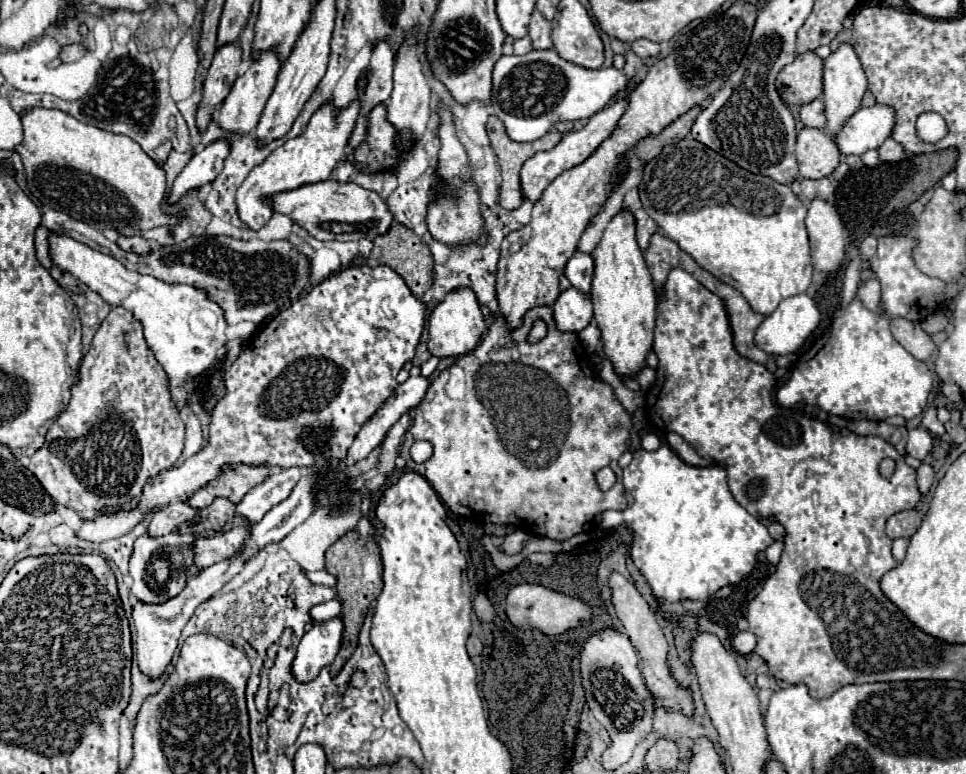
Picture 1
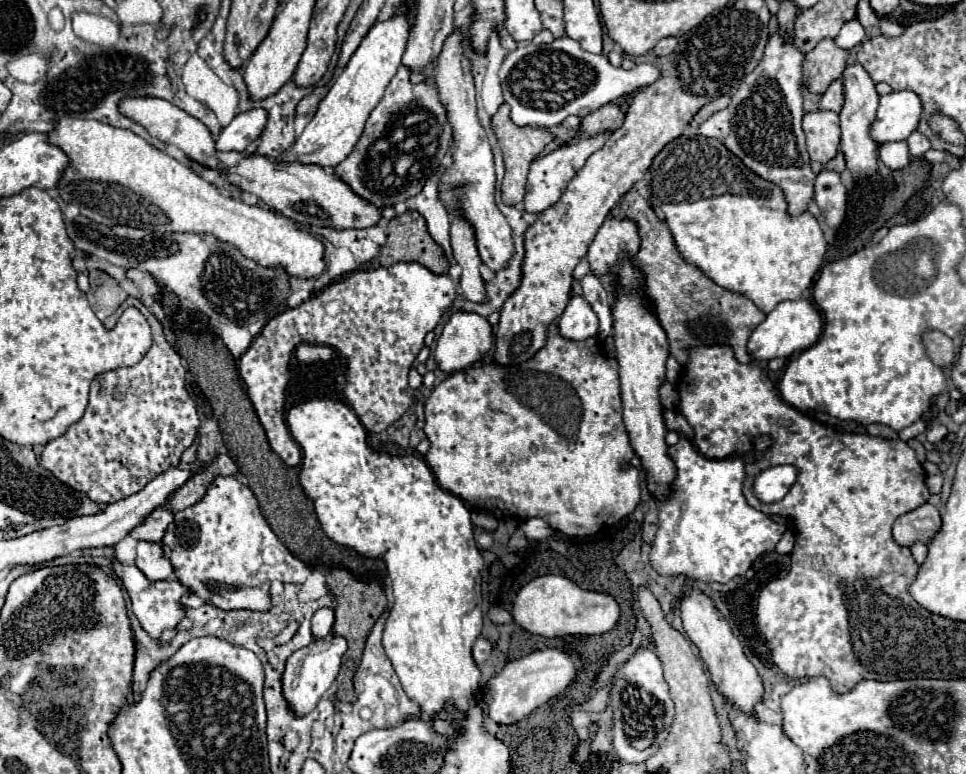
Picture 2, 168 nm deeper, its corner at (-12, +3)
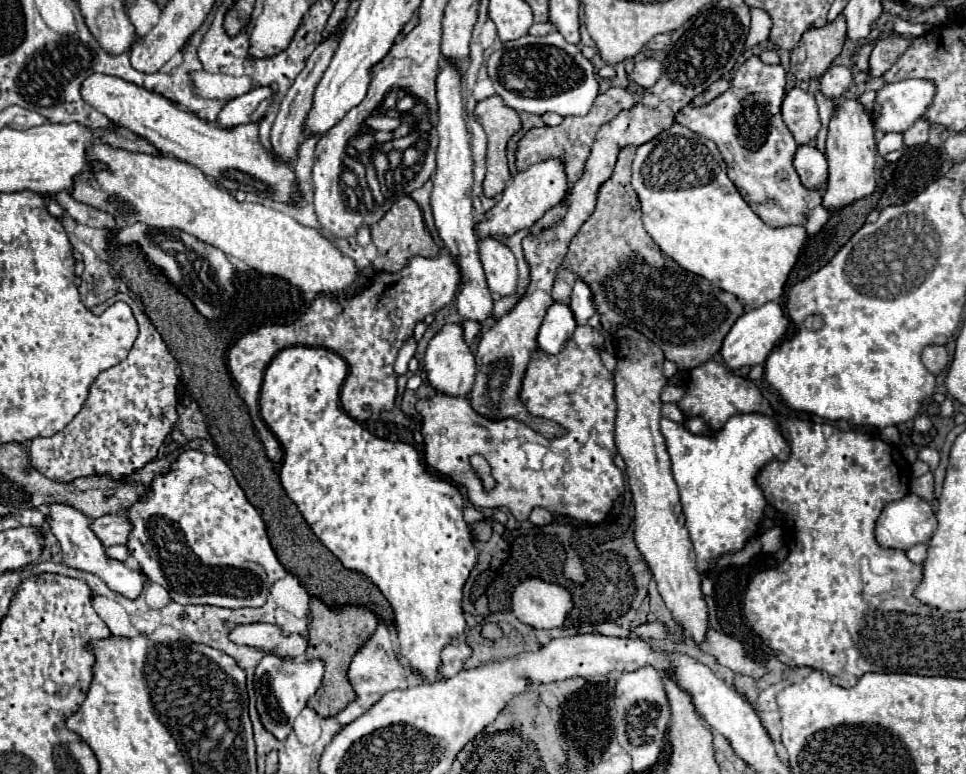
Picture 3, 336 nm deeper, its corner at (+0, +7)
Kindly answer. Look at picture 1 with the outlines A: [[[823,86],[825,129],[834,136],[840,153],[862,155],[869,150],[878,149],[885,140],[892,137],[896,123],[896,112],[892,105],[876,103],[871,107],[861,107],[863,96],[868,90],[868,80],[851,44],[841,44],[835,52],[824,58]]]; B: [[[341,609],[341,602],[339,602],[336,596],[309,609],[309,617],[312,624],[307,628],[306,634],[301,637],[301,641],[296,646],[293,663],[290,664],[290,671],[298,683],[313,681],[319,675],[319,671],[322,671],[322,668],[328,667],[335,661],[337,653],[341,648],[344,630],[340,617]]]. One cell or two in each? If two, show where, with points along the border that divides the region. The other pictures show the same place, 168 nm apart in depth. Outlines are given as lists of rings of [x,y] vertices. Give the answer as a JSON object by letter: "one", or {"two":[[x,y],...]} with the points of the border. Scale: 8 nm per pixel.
{"A":{"two":[[862,107],[842,126],[834,137]]},"B":{"two":[[339,617],[319,623],[312,623]]}}

